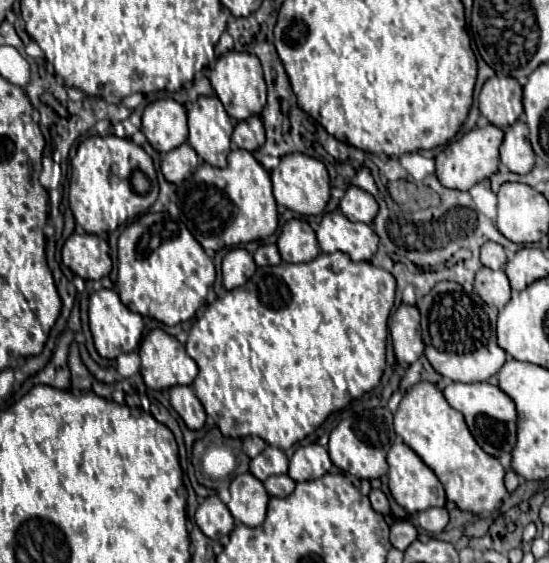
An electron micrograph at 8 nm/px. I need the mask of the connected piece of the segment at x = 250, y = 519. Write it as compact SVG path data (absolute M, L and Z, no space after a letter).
M251 473L237 475L231 481L231 501L229 511L235 517L237 523L243 523L247 527L259 527L265 521L269 495L259 479L255 479Z

